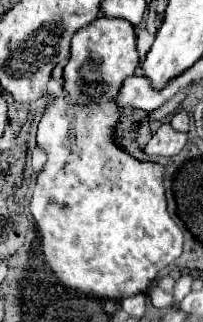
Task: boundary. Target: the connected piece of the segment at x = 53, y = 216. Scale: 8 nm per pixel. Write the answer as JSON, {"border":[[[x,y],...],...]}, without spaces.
{"border":[[[107,16],[93,20],[73,36],[71,58],[63,74],[63,92],[47,104],[37,130],[37,146],[45,150],[47,162],[37,174],[29,204],[43,240],[45,262],[65,288],[111,300],[143,294],[151,288],[159,272],[183,252],[183,234],[167,212],[163,188],[165,166],[141,162],[115,142],[115,130],[121,120],[117,96],[123,80],[135,74],[139,62],[137,34],[127,20]]]}

